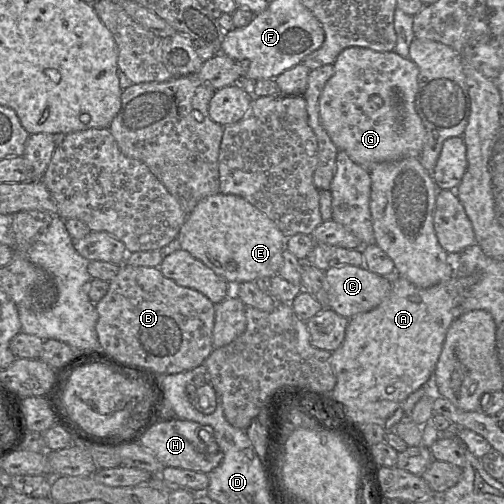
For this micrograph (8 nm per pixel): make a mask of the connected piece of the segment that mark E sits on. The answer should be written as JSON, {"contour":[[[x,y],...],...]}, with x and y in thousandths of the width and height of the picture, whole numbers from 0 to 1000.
{"contour":[[[438,381],[391,405],[371,427],[351,474],[361,496],[375,500],[462,567],[550,546],[562,528],[562,496],[569,478],[550,446],[496,401],[476,389]]]}

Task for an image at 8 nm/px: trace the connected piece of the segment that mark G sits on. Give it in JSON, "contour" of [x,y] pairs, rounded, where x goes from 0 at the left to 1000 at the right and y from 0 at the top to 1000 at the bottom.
{"contour":[[[722,93],[683,97],[661,125],[663,149],[647,163],[633,196],[635,240],[663,288],[706,325],[730,337],[744,325],[831,310],[845,260],[823,216],[831,137],[784,101],[750,103]]]}

